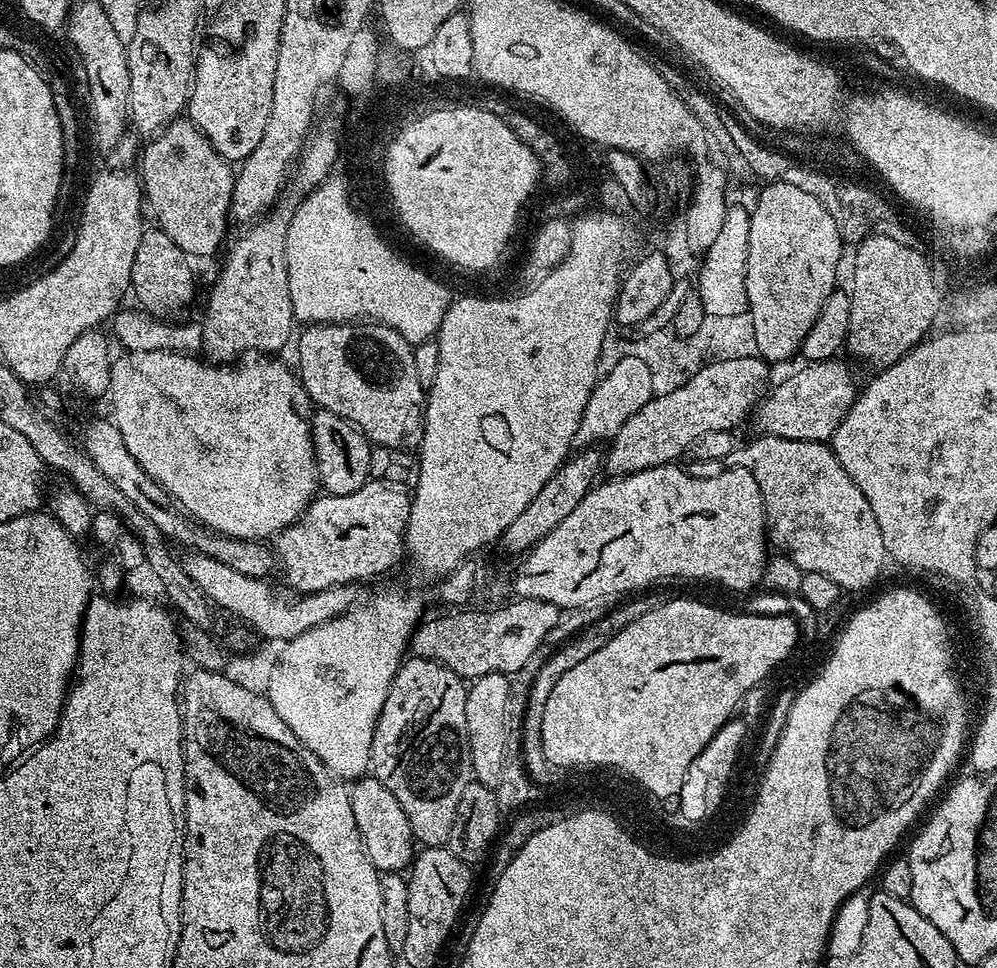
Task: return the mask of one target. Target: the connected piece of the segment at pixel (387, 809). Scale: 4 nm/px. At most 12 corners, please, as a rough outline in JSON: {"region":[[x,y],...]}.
{"region":[[375,776],[348,788],[362,846],[377,872],[414,859],[410,818]]}

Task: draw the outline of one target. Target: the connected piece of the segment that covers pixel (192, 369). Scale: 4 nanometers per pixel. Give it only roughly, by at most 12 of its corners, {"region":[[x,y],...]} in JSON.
{"region":[[125,351],[110,419],[197,524],[264,542],[318,492],[268,354]]}

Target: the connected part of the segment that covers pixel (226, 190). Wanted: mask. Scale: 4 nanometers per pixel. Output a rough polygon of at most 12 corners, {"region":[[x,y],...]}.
{"region":[[187,118],[143,145],[144,199],[189,258],[230,225],[236,172]]}

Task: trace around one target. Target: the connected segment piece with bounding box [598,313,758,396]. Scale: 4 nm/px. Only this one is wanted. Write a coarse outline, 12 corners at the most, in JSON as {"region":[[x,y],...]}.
{"region":[[747,313],[704,316],[638,338],[605,337],[598,370],[648,366],[655,396],[704,364],[758,354]]}

